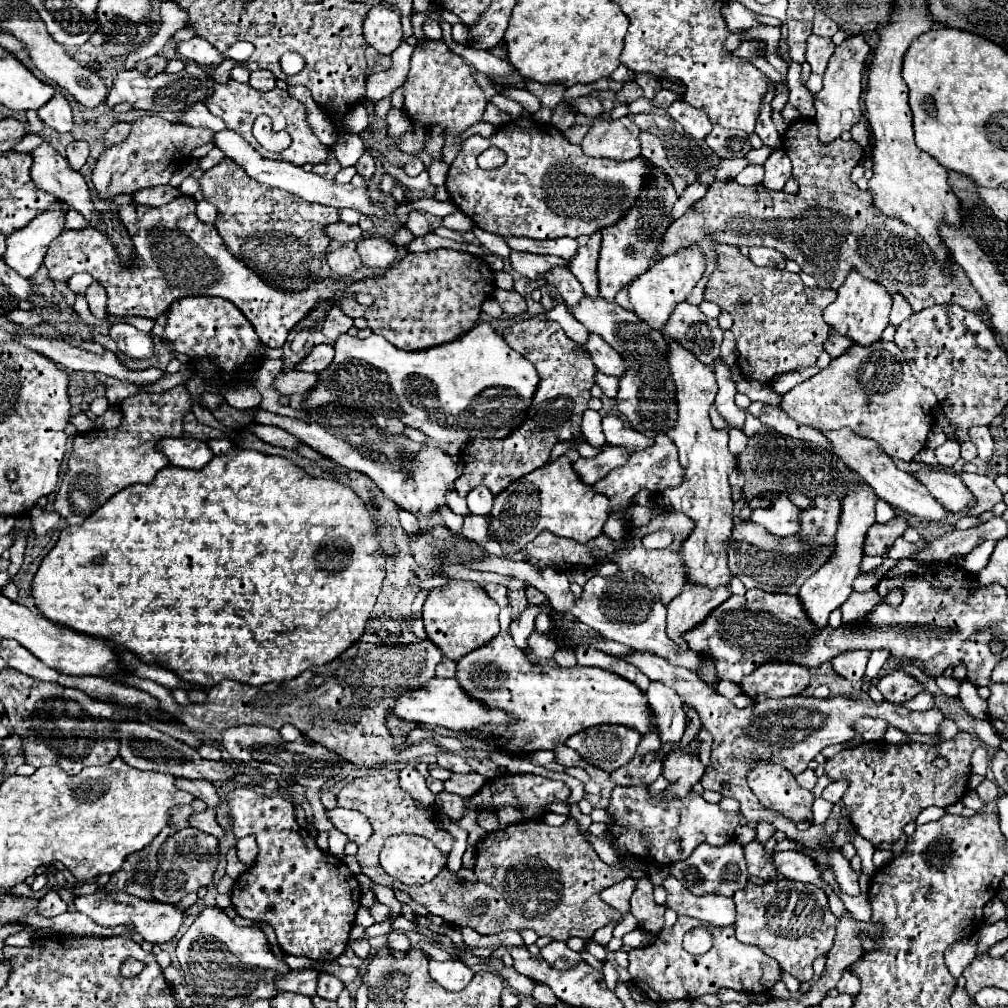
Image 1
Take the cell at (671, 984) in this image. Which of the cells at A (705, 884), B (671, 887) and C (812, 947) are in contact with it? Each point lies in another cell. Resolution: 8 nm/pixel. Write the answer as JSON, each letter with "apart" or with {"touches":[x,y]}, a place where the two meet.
{"A":"apart","B":{"touches":[704,922]},"C":{"touches":[757,948]}}

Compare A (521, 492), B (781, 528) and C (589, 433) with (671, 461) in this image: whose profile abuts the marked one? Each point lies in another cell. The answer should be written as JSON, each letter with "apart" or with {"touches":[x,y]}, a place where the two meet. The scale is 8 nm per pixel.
{"A":{"touches":[605,496]},"B":"apart","C":"apart"}

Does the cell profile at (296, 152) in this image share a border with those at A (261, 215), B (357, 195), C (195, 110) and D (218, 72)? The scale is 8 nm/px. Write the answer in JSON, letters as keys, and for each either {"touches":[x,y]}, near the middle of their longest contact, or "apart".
{"A":"apart","B":{"touches":[260,152]},"C":{"touches":[214,114]},"D":{"touches":[223,82]}}

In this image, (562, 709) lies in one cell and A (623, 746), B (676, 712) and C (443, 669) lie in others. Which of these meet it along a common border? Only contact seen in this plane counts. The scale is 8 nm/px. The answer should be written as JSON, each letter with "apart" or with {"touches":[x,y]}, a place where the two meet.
{"A":{"touches":[605,723]},"B":{"touches":[649,707]},"C":{"touches":[455,669]}}

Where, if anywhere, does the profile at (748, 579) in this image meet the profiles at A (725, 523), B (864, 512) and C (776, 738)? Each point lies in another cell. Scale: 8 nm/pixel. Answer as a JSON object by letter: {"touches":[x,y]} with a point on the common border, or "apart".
{"A":{"touches":[726,549]},"B":{"touches":[820,568]},"C":"apart"}

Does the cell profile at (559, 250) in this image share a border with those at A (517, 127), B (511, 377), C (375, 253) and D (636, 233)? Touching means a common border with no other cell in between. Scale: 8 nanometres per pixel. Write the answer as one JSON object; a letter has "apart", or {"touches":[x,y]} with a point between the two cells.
{"A":{"touches":[541,239]},"B":"apart","C":"apart","D":"apart"}

